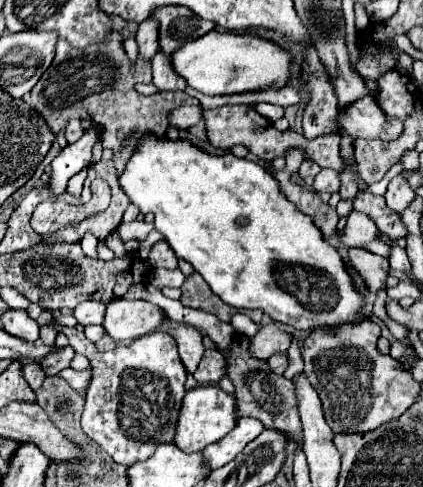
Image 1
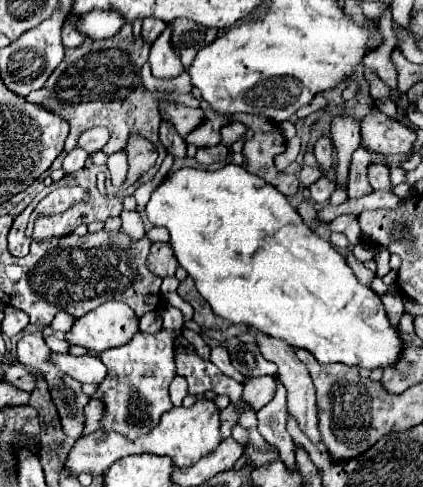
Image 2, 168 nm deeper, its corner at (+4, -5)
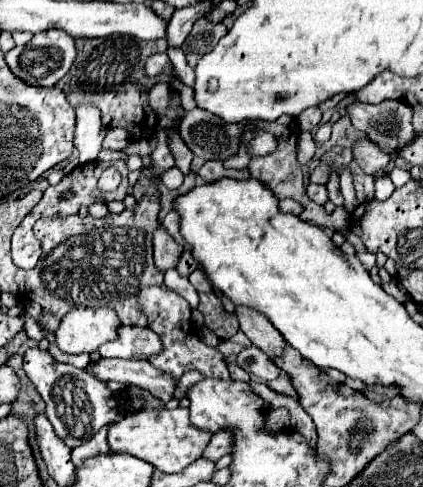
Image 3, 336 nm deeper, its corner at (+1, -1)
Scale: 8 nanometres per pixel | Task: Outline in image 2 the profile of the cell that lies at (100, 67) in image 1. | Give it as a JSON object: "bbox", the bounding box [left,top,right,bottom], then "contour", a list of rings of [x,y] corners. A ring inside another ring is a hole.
{"bbox":[26,24,200,174],"contour":[[[124,24],[124,28],[104,40],[86,40],[82,46],[66,48],[64,60],[60,66],[50,74],[46,84],[40,90],[30,92],[26,98],[32,104],[40,104],[42,108],[58,114],[70,124],[70,134],[64,144],[64,152],[70,152],[76,144],[76,138],[82,130],[104,126],[110,130],[110,140],[104,146],[104,154],[118,152],[126,146],[126,140],[132,132],[142,134],[144,138],[152,140],[158,150],[158,160],[152,166],[152,174],[158,172],[166,148],[160,144],[158,138],[158,124],[160,124],[160,102],[174,102],[174,104],[186,104],[190,108],[198,108],[200,102],[192,94],[150,94],[142,88],[140,82],[140,68],[148,58],[150,44],[144,44],[142,38],[134,40],[132,26]]]}

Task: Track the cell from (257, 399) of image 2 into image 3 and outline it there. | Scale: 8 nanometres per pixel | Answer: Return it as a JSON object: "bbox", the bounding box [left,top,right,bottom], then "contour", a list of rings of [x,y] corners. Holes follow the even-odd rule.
{"bbox":[201,430,231,462],"contour":[[[219,430],[215,432],[215,436],[209,440],[207,448],[203,450],[201,458],[207,458],[211,462],[217,462],[221,456],[231,452],[231,432],[227,430]]]}

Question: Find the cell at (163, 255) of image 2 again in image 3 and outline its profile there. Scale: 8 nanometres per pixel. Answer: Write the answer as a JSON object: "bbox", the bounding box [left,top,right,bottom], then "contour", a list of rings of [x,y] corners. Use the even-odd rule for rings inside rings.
{"bbox":[153,226,183,272],"contour":[[[159,226],[155,230],[155,236],[153,236],[153,258],[155,258],[155,266],[161,272],[165,272],[169,268],[175,268],[181,252],[183,252],[183,246],[179,246],[173,240],[173,236],[163,226]]]}

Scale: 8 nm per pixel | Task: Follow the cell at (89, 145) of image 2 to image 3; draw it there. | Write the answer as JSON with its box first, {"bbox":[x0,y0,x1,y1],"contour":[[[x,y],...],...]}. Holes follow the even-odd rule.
{"bbox":[103,128,131,150],"contour":[[[111,128],[111,130],[107,130],[107,136],[103,140],[103,148],[109,148],[109,150],[125,150],[129,142],[131,140],[129,140],[127,132],[123,132],[123,128]]]}

